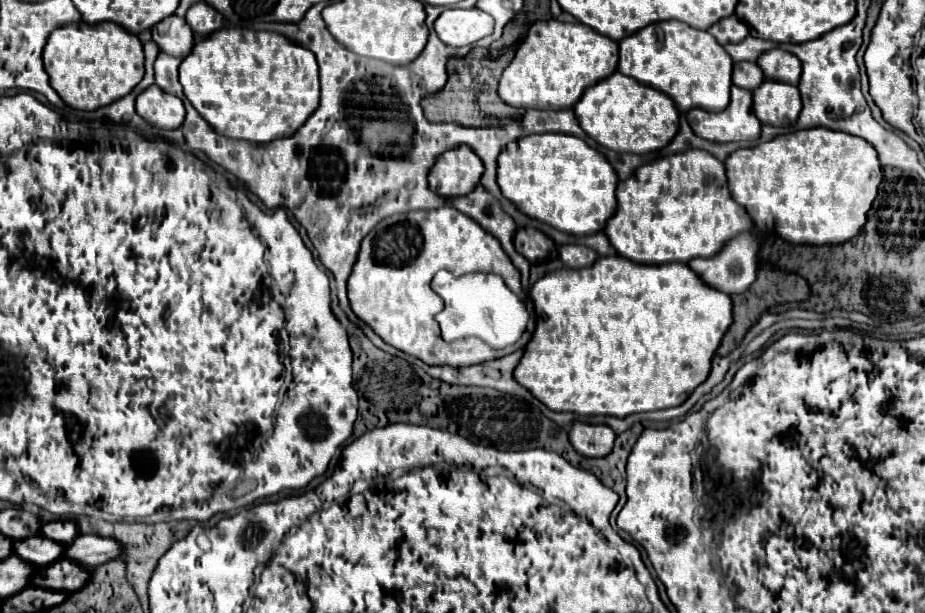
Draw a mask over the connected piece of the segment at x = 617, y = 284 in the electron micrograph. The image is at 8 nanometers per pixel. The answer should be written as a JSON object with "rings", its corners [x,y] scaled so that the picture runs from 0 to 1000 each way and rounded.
{"rings":[[[651,418],[638,437],[625,437],[625,440],[608,437],[608,440],[590,447],[575,467],[573,483],[577,489],[577,506],[579,506],[582,522],[579,522],[579,538],[566,568],[566,581],[556,604],[556,613],[566,633],[571,633],[595,669],[621,672],[629,679],[653,675],[653,679],[677,682],[679,675],[685,675],[685,672],[703,672],[703,669],[718,669],[718,666],[735,662],[750,639],[750,633],[755,633],[765,617],[770,584],[774,581],[781,548],[791,529],[791,486],[785,483],[785,476],[776,476],[774,470],[765,467],[748,437],[744,437],[744,431],[737,431],[737,427],[701,434],[701,431],[683,427],[675,418]]]}

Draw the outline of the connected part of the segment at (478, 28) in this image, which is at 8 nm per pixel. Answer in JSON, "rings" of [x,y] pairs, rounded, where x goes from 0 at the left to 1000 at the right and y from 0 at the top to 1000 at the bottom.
{"rings":[[[484,13],[469,36],[474,62],[484,75],[506,75],[532,55],[534,33],[517,13]]]}

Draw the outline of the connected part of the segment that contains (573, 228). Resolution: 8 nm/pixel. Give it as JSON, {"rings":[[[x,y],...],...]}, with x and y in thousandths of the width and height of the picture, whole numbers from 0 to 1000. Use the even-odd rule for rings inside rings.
{"rings":[[[575,219],[564,228],[551,232],[547,241],[543,241],[538,254],[538,303],[543,316],[560,333],[560,343],[569,352],[575,352],[584,362],[599,369],[601,375],[621,385],[634,385],[625,378],[644,382],[655,372],[659,352],[666,343],[666,300],[668,287],[655,254],[638,241],[631,228],[616,219]]]}

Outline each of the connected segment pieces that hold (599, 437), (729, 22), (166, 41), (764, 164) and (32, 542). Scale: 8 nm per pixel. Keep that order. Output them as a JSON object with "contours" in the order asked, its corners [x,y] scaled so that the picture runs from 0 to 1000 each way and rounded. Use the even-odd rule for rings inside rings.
{"contours":[[[[621,685],[614,705],[614,715],[625,741],[644,747],[644,744],[655,744],[662,734],[666,708],[662,705],[659,695],[631,692],[631,688]]],[[[785,26],[781,33],[776,33],[774,39],[770,39],[765,46],[765,52],[783,75],[783,72],[791,72],[791,69],[802,69],[809,59],[809,46],[806,39],[802,39],[802,33],[798,33],[798,26]]],[[[186,23],[164,46],[164,65],[175,85],[199,95],[210,72],[210,52],[199,29]]],[[[874,209],[839,222],[815,241],[800,241],[787,254],[787,303],[796,330],[813,352],[819,375],[839,375],[856,398],[910,398],[923,388],[936,365],[936,349],[949,316],[954,297],[954,271],[949,248],[934,228],[915,215],[895,209]]],[[[35,874],[17,881],[13,900],[35,923],[45,923],[67,910],[67,887],[58,887],[56,881],[45,881],[43,874]]]]}

